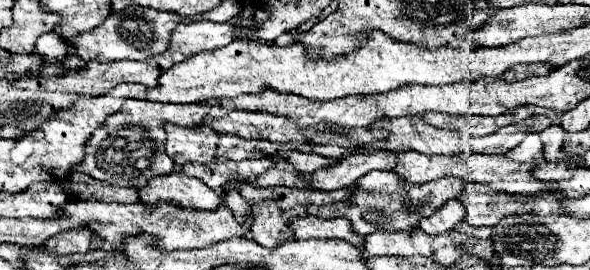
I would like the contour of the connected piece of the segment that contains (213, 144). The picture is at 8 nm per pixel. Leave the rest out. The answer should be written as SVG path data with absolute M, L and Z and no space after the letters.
M166 125L166 153L172 157L176 165L184 163L212 163L216 159L218 147L218 133L206 125L196 129Z

